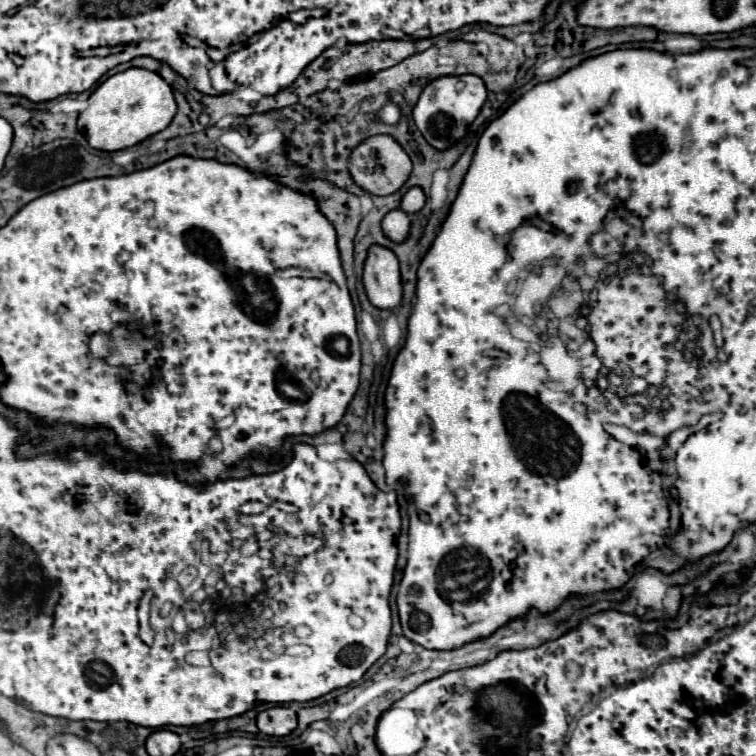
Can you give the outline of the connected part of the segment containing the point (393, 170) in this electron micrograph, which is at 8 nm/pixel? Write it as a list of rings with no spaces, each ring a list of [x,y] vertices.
[[[371,136],[363,144],[359,144],[351,154],[351,176],[357,186],[363,190],[375,194],[375,196],[387,196],[397,192],[411,174],[411,160],[405,154],[405,150],[391,138],[391,136]]]

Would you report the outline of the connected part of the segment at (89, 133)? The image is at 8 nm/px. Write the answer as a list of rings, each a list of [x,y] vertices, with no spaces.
[[[129,68],[109,76],[87,100],[87,110],[79,114],[79,130],[95,150],[113,152],[135,146],[145,138],[167,128],[177,112],[171,86],[157,74],[145,68]]]

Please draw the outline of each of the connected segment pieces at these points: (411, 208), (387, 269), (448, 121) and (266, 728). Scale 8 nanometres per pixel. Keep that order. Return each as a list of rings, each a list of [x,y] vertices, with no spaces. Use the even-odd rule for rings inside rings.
[[[417,186],[411,188],[401,200],[401,210],[405,210],[407,214],[419,212],[423,206],[425,206],[425,192],[421,188],[417,188]]]
[[[373,246],[369,250],[363,284],[369,302],[381,310],[395,310],[403,300],[403,284],[399,274],[397,256],[383,246]]]
[[[465,74],[465,82],[459,76],[441,76],[425,86],[419,102],[413,108],[413,120],[423,134],[423,138],[437,150],[447,150],[457,144],[465,134],[469,124],[477,118],[481,106],[487,100],[487,88],[479,76]],[[463,84],[459,90],[457,86]]]
[[[273,706],[269,710],[259,712],[257,726],[263,734],[269,736],[287,736],[297,728],[297,714],[285,706]]]

